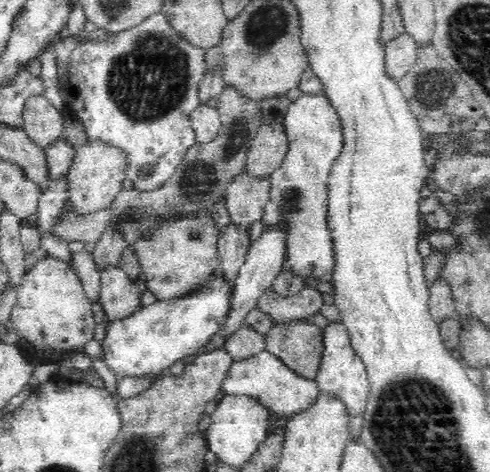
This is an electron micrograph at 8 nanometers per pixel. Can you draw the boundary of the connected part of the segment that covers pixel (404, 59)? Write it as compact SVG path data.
M404 30L385 41L388 70L396 79L400 79L412 67L416 59L417 41Z

